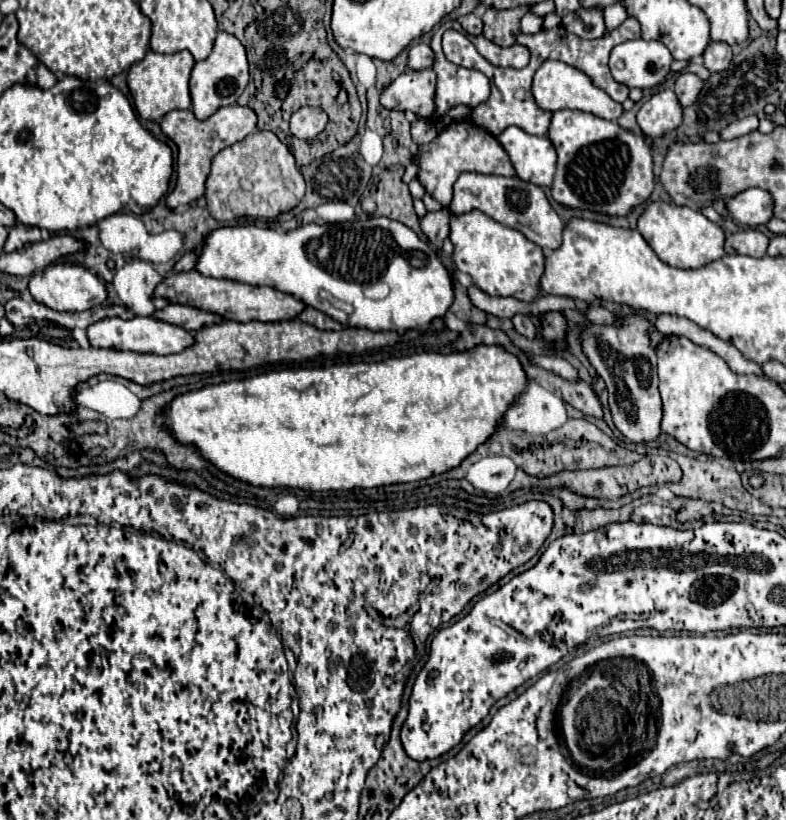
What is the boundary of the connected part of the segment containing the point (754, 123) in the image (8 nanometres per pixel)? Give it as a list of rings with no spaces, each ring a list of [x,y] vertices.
[[[750,115],[729,124],[721,133],[721,140],[731,140],[733,138],[746,135],[758,129],[759,119],[756,115]]]

